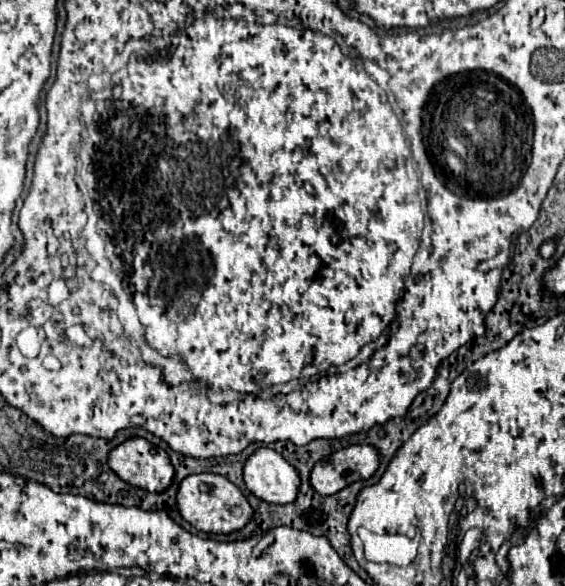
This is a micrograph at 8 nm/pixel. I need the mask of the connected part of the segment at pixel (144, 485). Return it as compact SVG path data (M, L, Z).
M129 437L113 447L109 467L123 481L147 491L165 491L173 479L169 455L143 437Z

